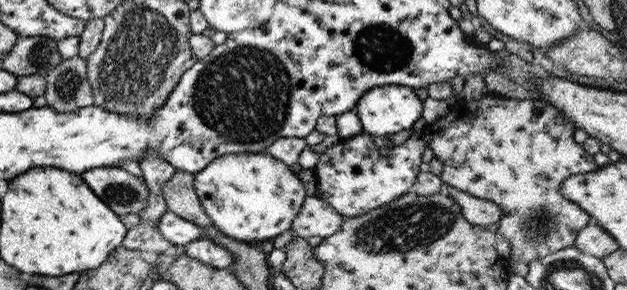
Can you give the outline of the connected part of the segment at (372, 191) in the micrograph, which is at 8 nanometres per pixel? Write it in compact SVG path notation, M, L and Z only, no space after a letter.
M412 130L404 143L388 150L389 155L375 155L373 161L367 161L369 147L371 151L377 149L373 138L364 131L355 137L343 138L343 141L337 139L335 144L320 153L321 161L312 168L316 179L315 195L327 202L340 216L351 218L363 215L410 191L415 176L420 172L420 158L426 144L422 132Z

